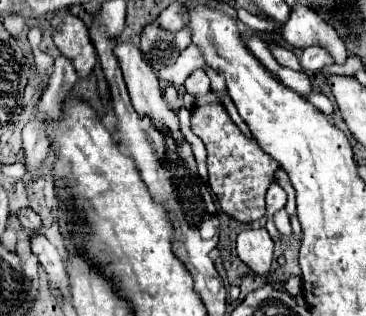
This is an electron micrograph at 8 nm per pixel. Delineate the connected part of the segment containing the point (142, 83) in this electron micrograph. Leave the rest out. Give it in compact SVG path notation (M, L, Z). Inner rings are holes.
M128 39L128 41L116 41L114 55L116 55L116 59L118 59L120 67L122 67L124 81L126 81L126 85L128 85L128 93L130 93L130 99L132 99L134 109L136 109L140 115L156 117L156 123L158 123L158 125L162 123L166 129L170 129L172 137L180 143L184 137L182 137L182 133L180 133L180 129L178 129L178 115L164 103L162 89L160 89L160 85L158 85L158 77L156 77L154 69L152 69L148 63L144 63L140 49L134 45L132 39Z

